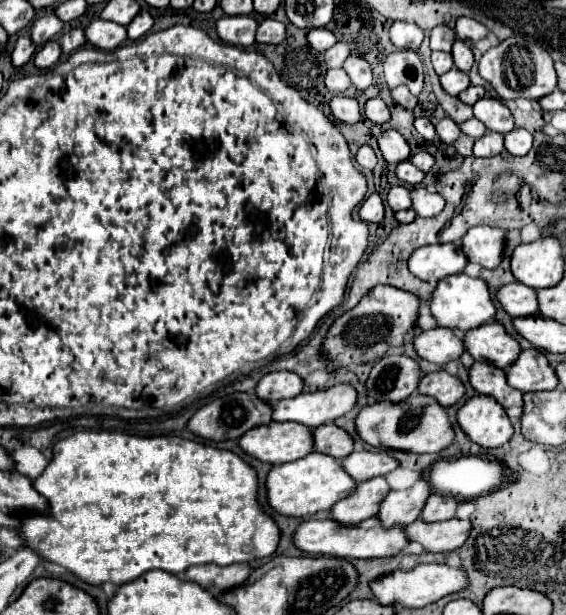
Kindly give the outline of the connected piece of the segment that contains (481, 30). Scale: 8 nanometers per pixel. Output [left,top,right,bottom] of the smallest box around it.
[454,17,488,45]

